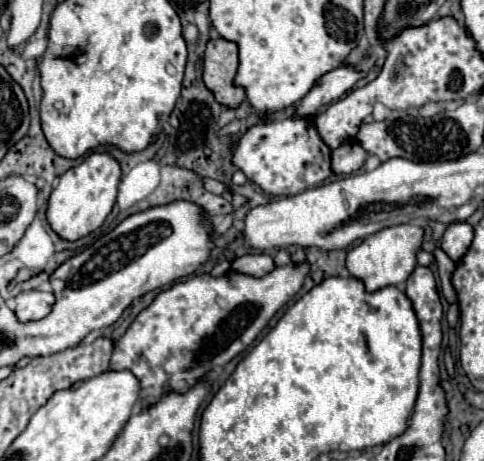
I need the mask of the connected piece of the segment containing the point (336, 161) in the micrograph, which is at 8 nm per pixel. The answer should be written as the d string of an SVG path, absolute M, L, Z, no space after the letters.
M356 140L344 142L332 152L332 170L336 174L354 174L362 168L366 156L366 150Z

